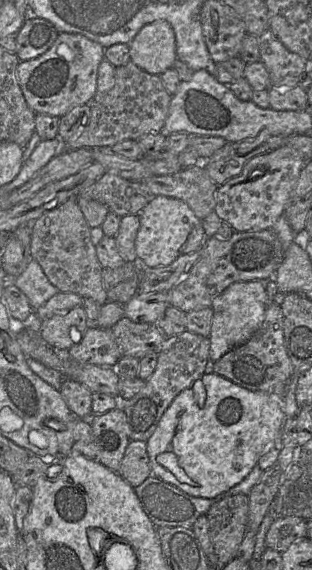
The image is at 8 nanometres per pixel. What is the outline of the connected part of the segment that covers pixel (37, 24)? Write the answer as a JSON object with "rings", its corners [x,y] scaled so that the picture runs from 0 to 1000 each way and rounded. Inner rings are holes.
{"rings":[[[83,32],[51,60],[51,95],[64,107],[112,104],[144,93],[189,61],[170,42],[138,32]]]}

